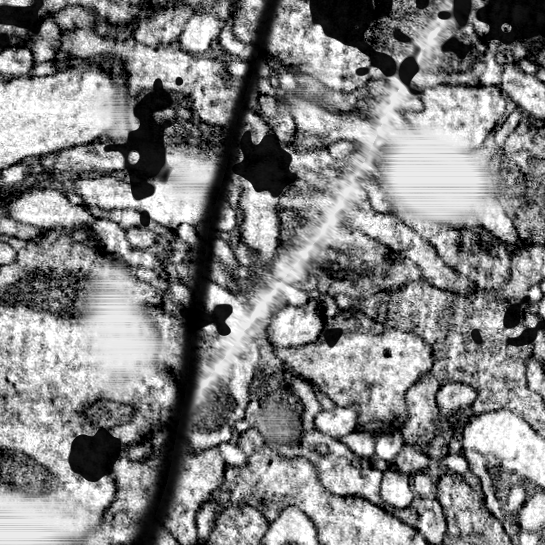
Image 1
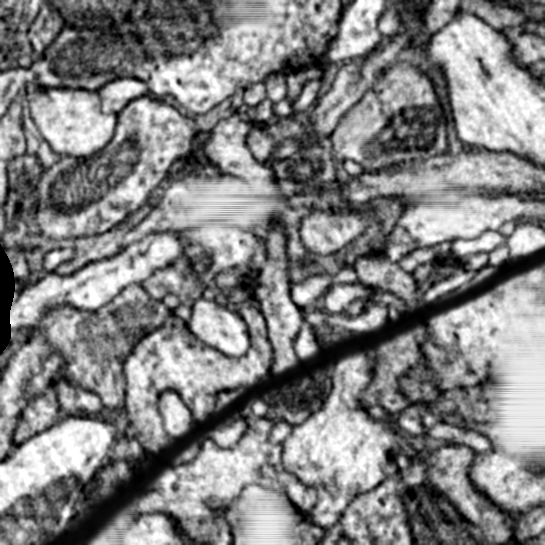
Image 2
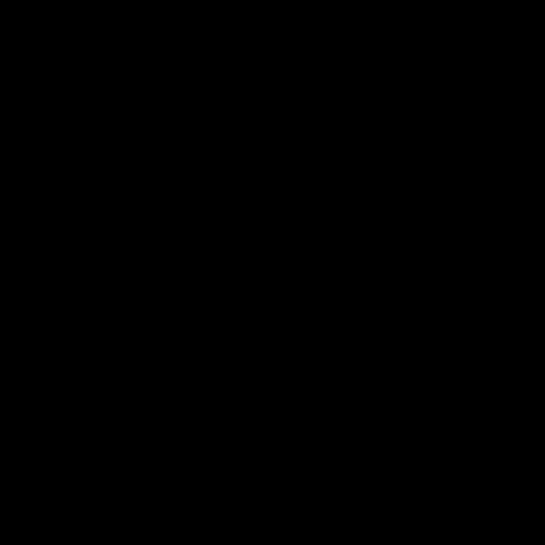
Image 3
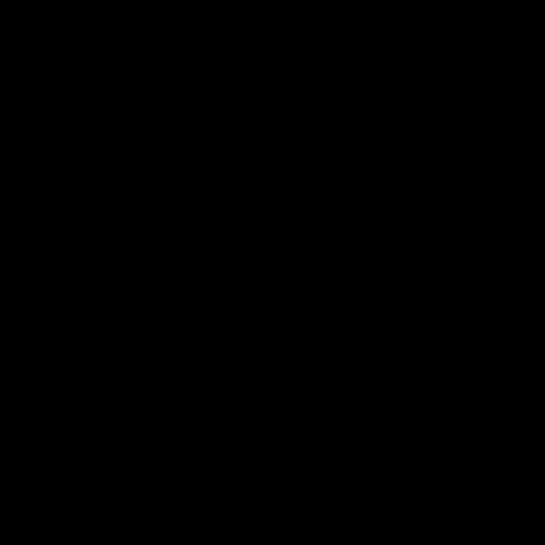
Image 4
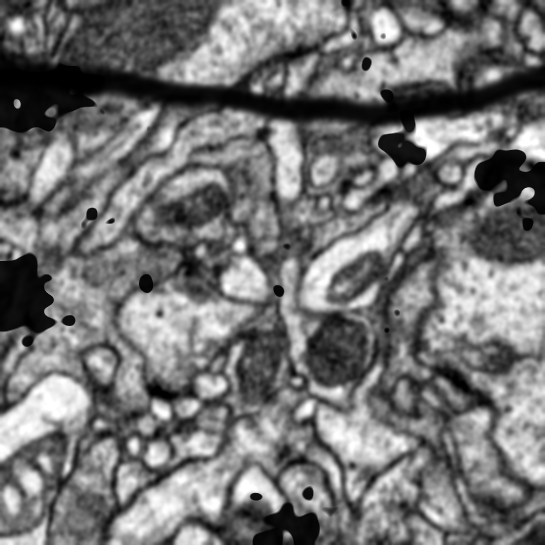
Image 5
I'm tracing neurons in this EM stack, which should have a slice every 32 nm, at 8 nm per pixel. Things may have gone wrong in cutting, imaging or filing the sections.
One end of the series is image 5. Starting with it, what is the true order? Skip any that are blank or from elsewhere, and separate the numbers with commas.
5, 1, 2

